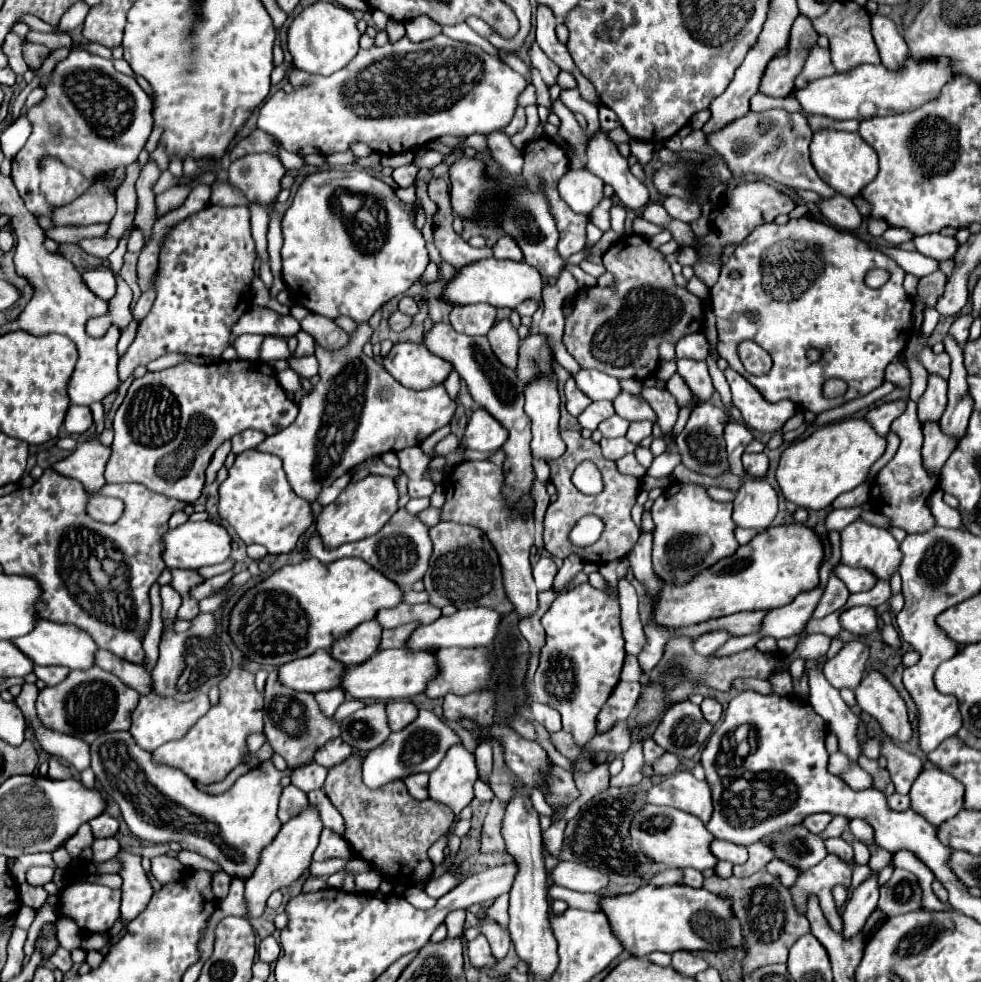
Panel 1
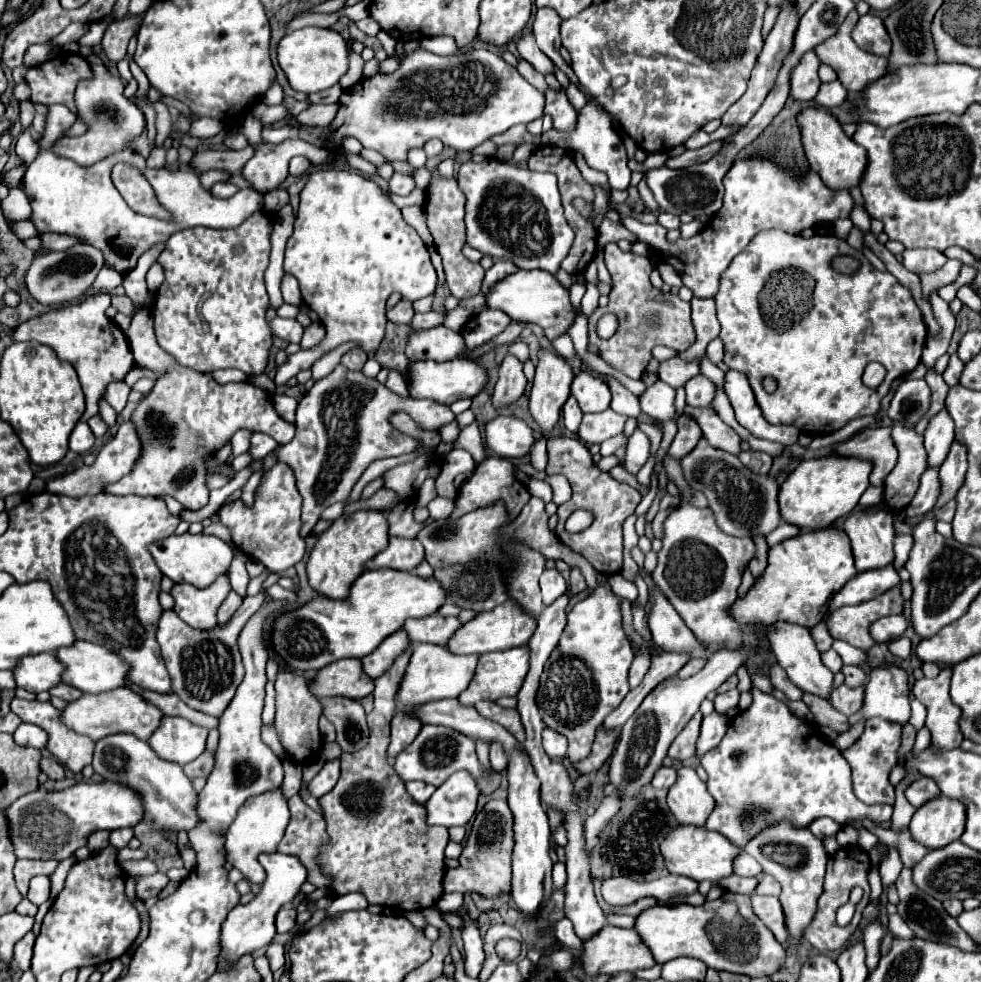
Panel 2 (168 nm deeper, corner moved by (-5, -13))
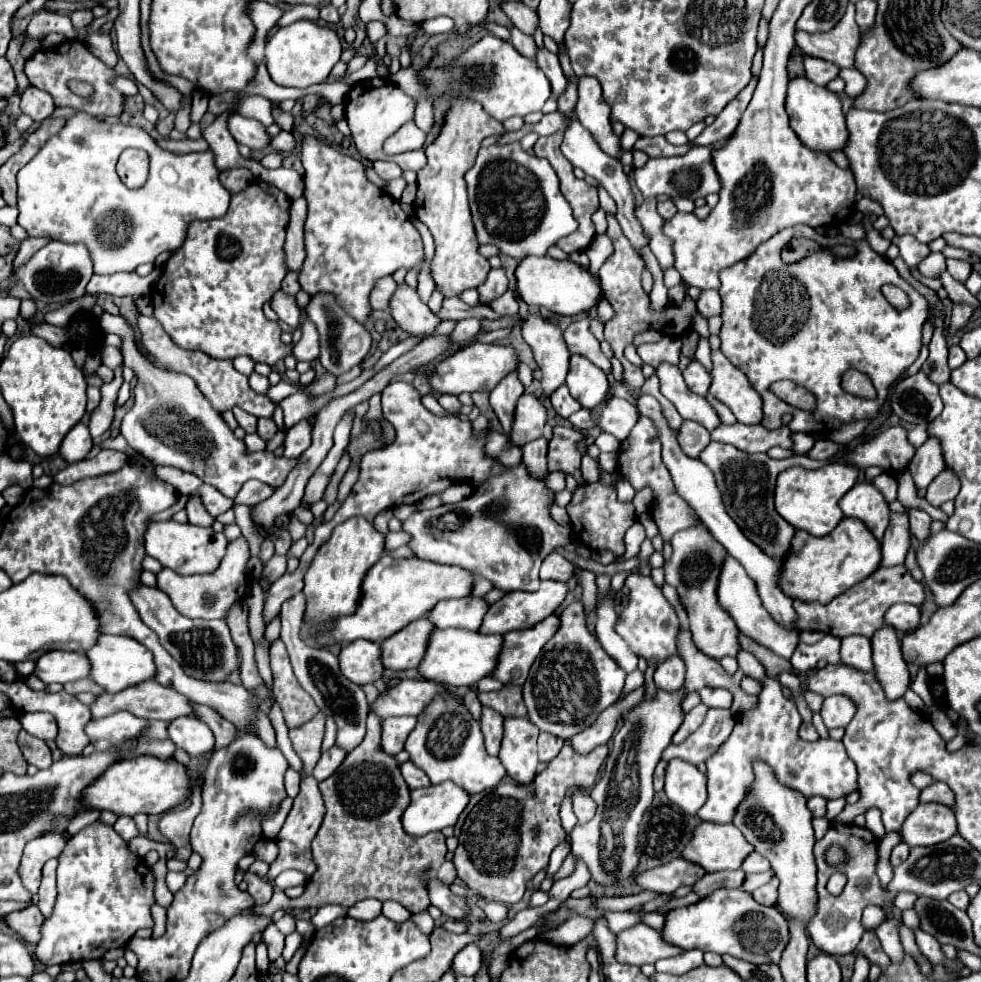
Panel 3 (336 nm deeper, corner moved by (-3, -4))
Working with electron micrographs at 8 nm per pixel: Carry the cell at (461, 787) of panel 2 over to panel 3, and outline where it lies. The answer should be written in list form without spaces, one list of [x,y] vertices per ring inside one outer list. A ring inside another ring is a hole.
[[[444,781],[412,791],[412,803],[402,815],[404,829],[410,835],[424,835],[456,825],[460,813],[470,801],[470,793],[454,781]]]

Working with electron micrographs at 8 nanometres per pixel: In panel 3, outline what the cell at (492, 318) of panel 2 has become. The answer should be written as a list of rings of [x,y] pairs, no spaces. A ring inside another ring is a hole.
[[[506,291],[502,297],[496,297],[494,301],[490,301],[488,305],[494,313],[508,317],[508,315],[516,315],[518,313],[518,299],[512,291]]]

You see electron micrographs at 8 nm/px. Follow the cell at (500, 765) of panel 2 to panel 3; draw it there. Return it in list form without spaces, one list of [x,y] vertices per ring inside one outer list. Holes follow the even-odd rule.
[[[482,709],[482,733],[484,733],[484,745],[486,751],[490,755],[498,755],[500,751],[500,741],[502,741],[502,725],[504,725],[504,717],[500,717],[500,713],[492,711],[492,709]]]

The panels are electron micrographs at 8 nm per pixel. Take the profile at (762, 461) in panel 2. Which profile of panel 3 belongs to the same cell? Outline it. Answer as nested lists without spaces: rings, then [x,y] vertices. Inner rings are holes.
[[[742,423],[720,425],[710,435],[714,441],[730,443],[744,453],[766,453],[774,445],[780,445],[786,449],[790,449],[792,445],[790,429],[768,431],[762,425],[742,425]]]

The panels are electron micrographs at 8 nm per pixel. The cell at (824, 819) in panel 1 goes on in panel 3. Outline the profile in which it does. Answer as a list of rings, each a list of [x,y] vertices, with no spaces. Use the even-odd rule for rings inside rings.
[[[812,797],[808,801],[808,809],[812,811],[812,817],[826,817],[826,801],[824,801],[824,797]]]

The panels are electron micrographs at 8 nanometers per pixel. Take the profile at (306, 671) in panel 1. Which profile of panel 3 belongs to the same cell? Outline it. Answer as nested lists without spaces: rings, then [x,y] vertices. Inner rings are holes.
[[[354,641],[342,647],[338,661],[342,675],[356,685],[374,683],[384,671],[380,663],[380,645],[372,641]]]

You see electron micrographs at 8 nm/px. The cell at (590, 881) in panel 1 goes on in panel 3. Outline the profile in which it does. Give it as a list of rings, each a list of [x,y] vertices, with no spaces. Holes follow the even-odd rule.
[[[674,859],[666,865],[660,865],[650,871],[636,873],[632,881],[642,889],[642,891],[656,891],[656,893],[672,893],[680,885],[694,885],[706,871],[700,869],[700,865],[684,861],[684,859]]]

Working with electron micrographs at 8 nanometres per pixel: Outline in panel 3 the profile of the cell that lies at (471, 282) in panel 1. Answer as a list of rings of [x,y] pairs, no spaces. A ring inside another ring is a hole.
[[[548,255],[526,257],[516,267],[516,297],[528,305],[546,307],[556,315],[574,317],[582,311],[590,311],[600,299],[600,283],[592,275],[572,261],[556,261]]]

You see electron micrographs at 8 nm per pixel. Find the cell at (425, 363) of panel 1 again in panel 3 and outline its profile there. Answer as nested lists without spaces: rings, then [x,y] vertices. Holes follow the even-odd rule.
[[[476,343],[476,345],[468,345],[456,353],[452,353],[452,357],[442,359],[436,369],[432,371],[432,375],[428,375],[428,383],[432,387],[434,393],[438,395],[460,395],[458,389],[484,389],[490,391],[498,385],[498,381],[508,375],[510,371],[514,371],[518,367],[518,359],[514,355],[512,347],[504,347],[504,345],[486,345],[486,343]]]

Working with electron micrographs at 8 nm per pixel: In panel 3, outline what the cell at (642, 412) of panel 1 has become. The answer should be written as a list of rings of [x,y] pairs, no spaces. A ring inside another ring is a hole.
[[[582,319],[572,323],[564,331],[564,341],[568,343],[568,349],[572,355],[584,355],[588,357],[596,367],[600,367],[606,375],[612,371],[610,359],[602,353],[598,339],[590,333],[590,319]]]

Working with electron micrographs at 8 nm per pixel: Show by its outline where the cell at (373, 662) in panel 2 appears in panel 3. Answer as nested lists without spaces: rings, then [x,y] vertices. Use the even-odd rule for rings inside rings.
[[[420,617],[408,623],[404,629],[382,641],[382,665],[392,671],[406,671],[416,667],[422,661],[426,641],[434,625]]]

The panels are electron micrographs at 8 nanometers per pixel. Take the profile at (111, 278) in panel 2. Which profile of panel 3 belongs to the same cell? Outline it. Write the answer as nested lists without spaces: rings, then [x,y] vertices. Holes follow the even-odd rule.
[[[154,269],[150,275],[146,277],[138,277],[136,273],[112,273],[112,275],[94,275],[88,283],[88,293],[110,293],[110,295],[130,295],[130,297],[138,297],[138,295],[148,295],[152,291],[152,287],[156,285],[160,277],[160,269]]]

